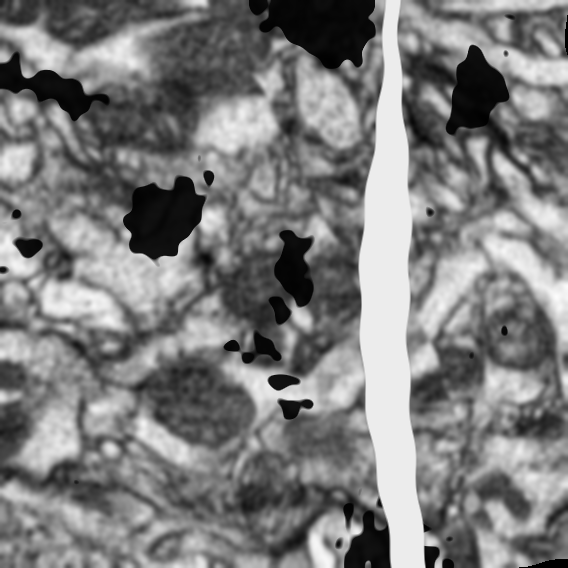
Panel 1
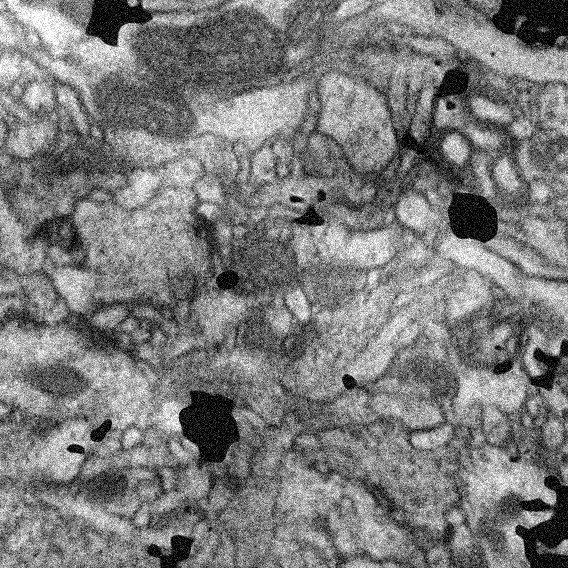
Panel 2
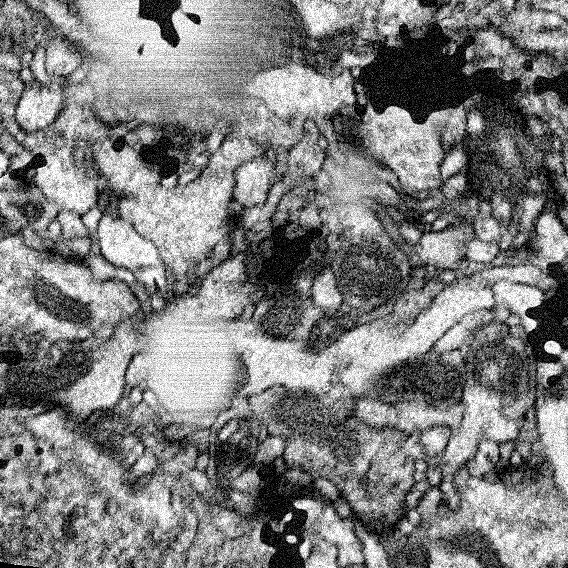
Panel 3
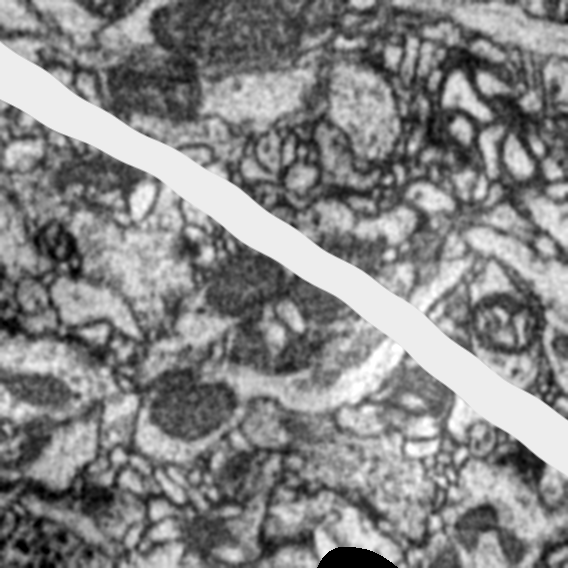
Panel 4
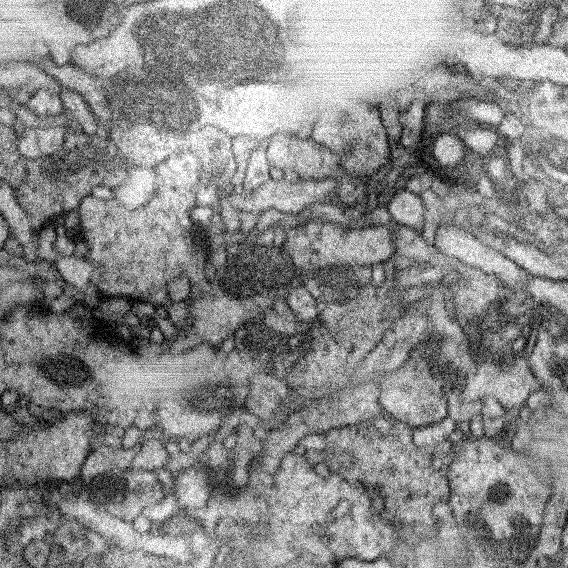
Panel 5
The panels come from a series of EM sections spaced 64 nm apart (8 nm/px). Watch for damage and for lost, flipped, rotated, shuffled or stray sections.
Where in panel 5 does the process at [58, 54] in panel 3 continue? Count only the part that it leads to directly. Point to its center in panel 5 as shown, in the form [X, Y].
[43, 105]

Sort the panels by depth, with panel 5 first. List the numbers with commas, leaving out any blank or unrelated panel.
5, 2, 4, 1, 3

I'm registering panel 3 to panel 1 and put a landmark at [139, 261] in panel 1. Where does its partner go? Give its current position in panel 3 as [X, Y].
[176, 211]

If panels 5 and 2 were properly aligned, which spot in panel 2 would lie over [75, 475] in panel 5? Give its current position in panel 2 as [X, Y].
[72, 478]

